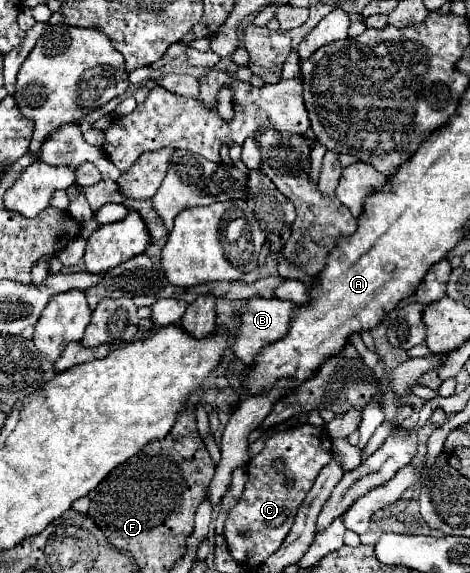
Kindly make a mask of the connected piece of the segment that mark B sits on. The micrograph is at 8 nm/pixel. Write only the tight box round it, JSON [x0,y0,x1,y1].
[235,298,299,366]

